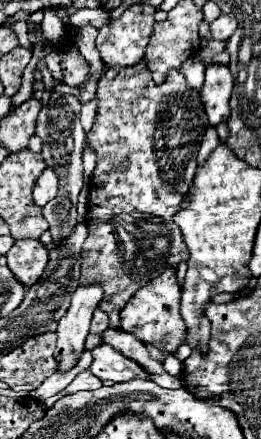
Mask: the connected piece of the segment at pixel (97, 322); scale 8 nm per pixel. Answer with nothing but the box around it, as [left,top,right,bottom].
[90,309,108,333]

